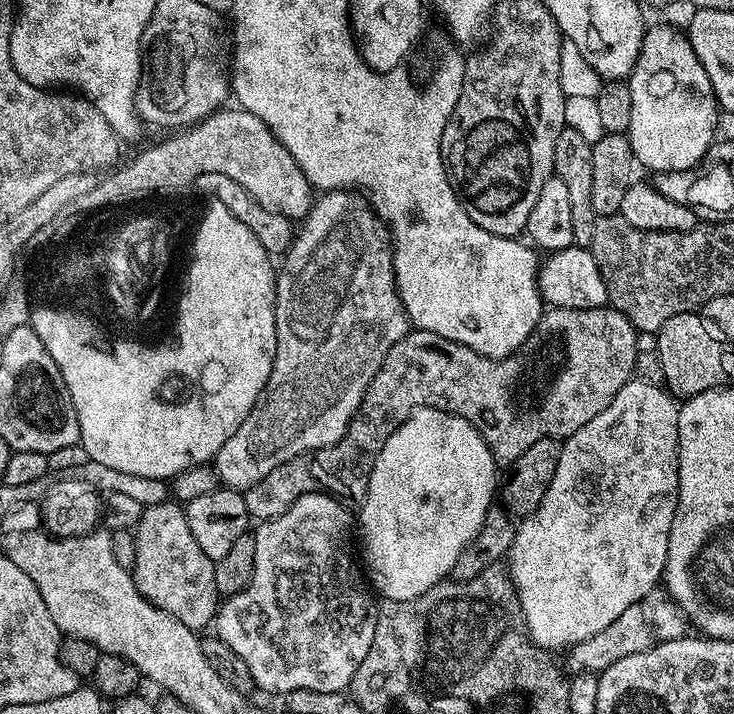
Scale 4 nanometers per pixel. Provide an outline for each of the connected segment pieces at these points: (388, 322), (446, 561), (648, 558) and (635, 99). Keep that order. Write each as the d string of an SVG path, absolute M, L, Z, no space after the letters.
M328 190L321 196L324 197L321 200L319 197L313 203L311 210L299 225L291 246L282 257L284 265L281 268L279 265L276 272L276 353L274 354L274 366L270 370L270 378L266 382L262 394L258 394L250 413L243 419L234 434L226 440L226 445L219 448L216 459L212 462L217 479L225 487L233 488L236 491L243 491L245 488L256 485L266 474L270 474L271 470L276 470L278 466L288 462L290 458L337 444L341 440L342 434L347 430L353 414L360 409L360 403L374 378L374 374L378 374L386 354L390 354L390 346L394 346L394 342L398 342L410 330L408 316L404 313L404 307L396 289L392 241L384 221L372 211L366 203L365 197L355 191Z
M437 408L416 409L406 422L402 422L398 426L398 430L394 430L394 434L390 434L390 438L386 438L386 446L382 446L382 450L376 455L376 460L372 464L368 493L363 504L359 505L358 508L358 532L360 528L361 534L364 535L362 568L366 573L369 585L384 600L418 598L422 594L426 594L426 590L430 590L435 584L441 583L451 573L452 567L458 561L458 556L462 554L465 547L476 539L476 535L482 530L483 520L486 518L489 508L493 507L494 497L498 492L496 471L498 471L496 459L492 457L492 451L486 446L482 434L478 434L478 430L474 430L474 426L470 426L470 422L466 422L466 418L443 412Z
M636 378L629 381L615 395L614 401L606 406L606 410L602 410L602 414L594 414L594 418L590 418L590 422L586 422L586 426L579 428L573 436L567 437L561 443L558 470L554 470L554 478L550 478L550 486L538 506L538 510L519 521L512 548L506 555L508 577L512 579L512 585L518 594L518 602L522 606L528 633L540 648L568 650L573 644L582 642L586 638L594 638L594 634L606 630L606 626L610 626L610 622L614 622L614 618L619 618L629 606L634 606L634 602L646 598L646 594L657 591L666 566L666 554L670 546L670 526L674 522L674 514L678 510L678 494L680 493L680 479L678 478L679 413L677 401L670 392L661 385Z
M660 24L657 28L649 27L642 38L642 50L638 54L636 65L632 67L632 74L627 77L626 83L630 90L630 126L626 135L632 147L635 163L639 167L641 164L642 167L649 168L652 174L659 174L661 172L685 172L686 169L692 168L695 164L700 163L700 159L703 158L706 150L714 143L718 136L718 133L716 133L716 112L718 113L718 105L710 78L706 74L706 70L702 66L698 54L694 54L694 46L690 46L687 31L680 29L679 32L678 29L671 28L668 24Z

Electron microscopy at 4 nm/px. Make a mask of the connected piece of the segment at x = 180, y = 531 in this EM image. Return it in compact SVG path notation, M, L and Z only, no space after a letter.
M165 502L145 508L134 529L134 555L130 571L145 598L158 610L166 610L170 618L178 618L182 626L201 630L213 623L218 611L218 593L214 582L214 561L202 554L202 546L186 523L183 507Z

